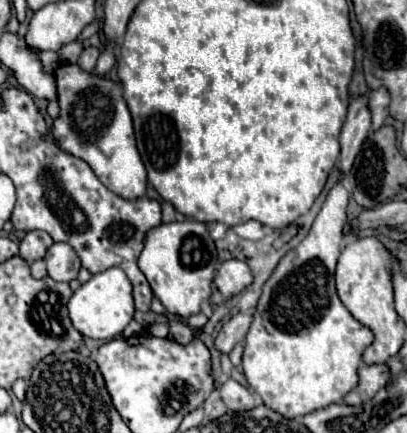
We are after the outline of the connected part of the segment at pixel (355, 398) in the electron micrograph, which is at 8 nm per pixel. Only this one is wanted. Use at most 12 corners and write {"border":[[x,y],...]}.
{"border":[[363,364],[359,384],[343,402],[371,400],[389,382],[385,364]]}

